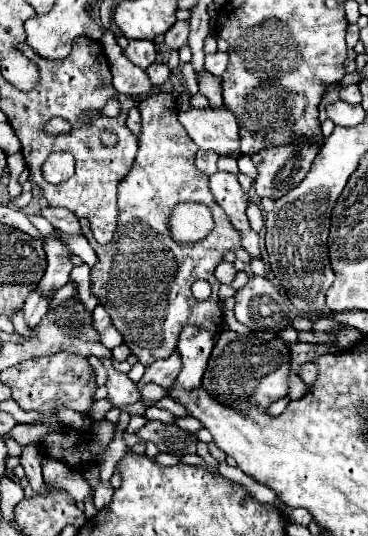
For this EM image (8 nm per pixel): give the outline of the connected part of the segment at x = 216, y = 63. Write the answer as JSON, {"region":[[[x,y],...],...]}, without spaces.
{"region":[[[216,52],[216,54],[206,54],[206,70],[216,74],[216,76],[222,76],[224,70],[228,66],[228,54],[226,52]]]}

